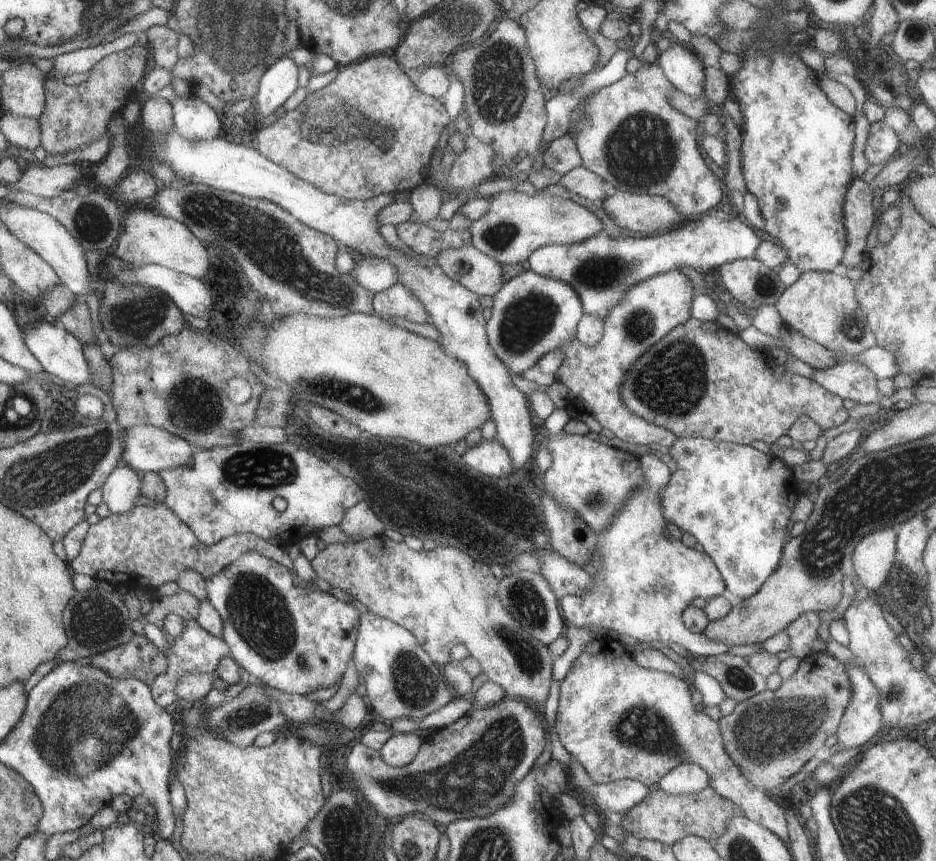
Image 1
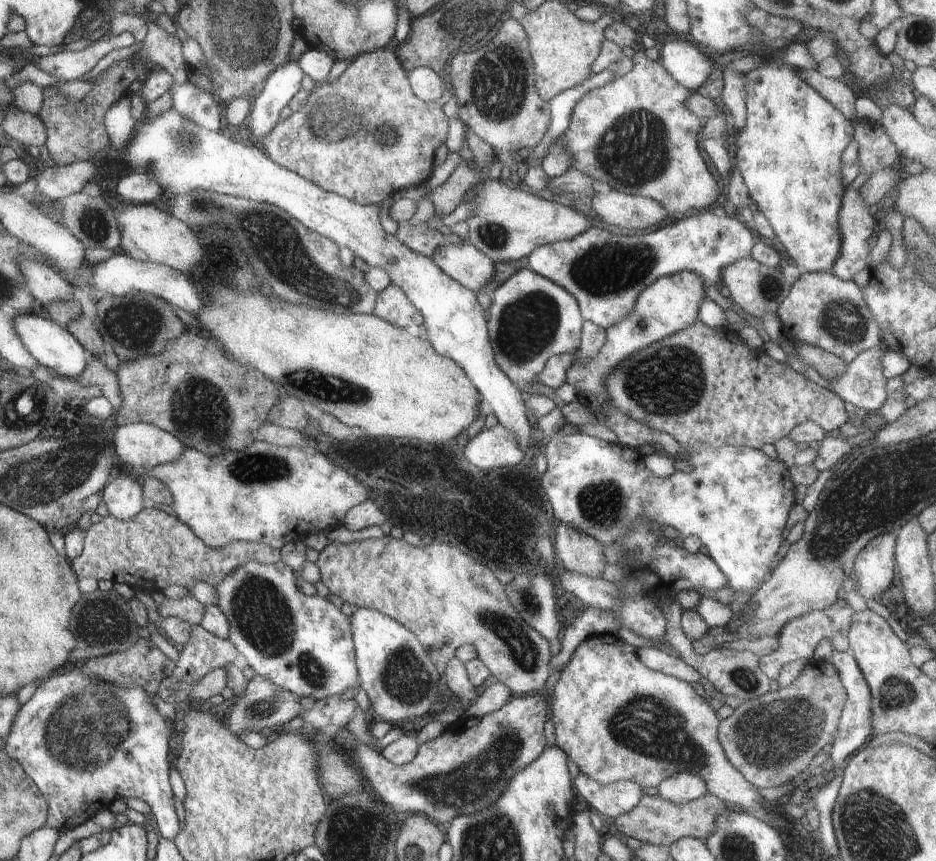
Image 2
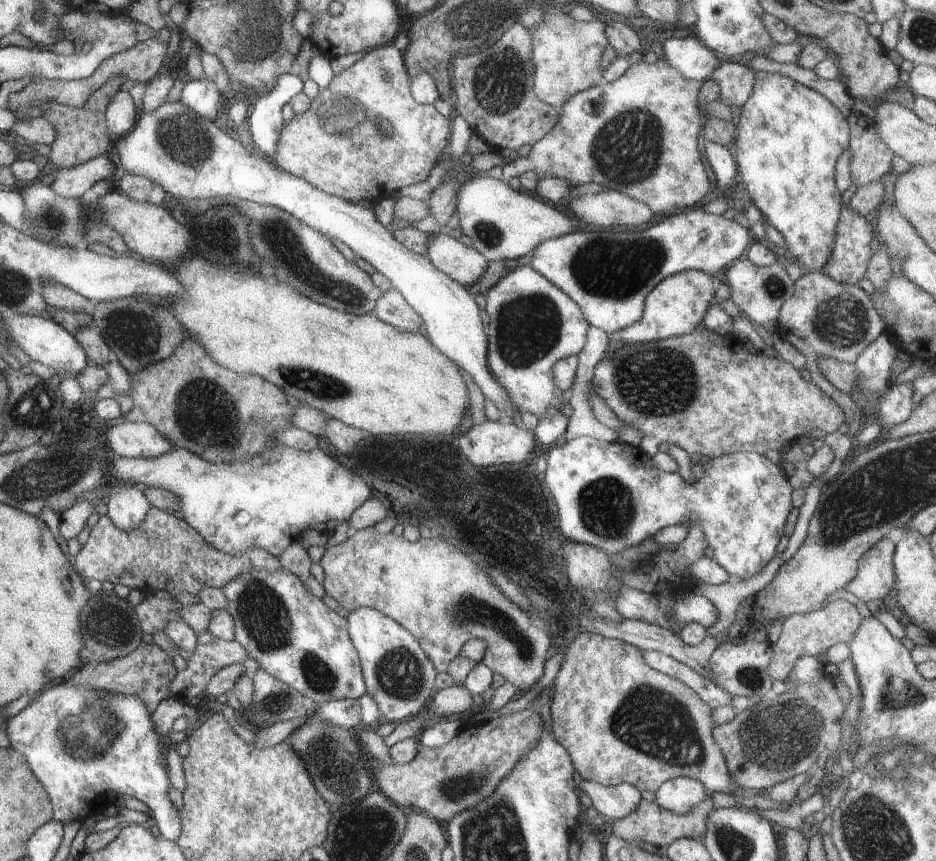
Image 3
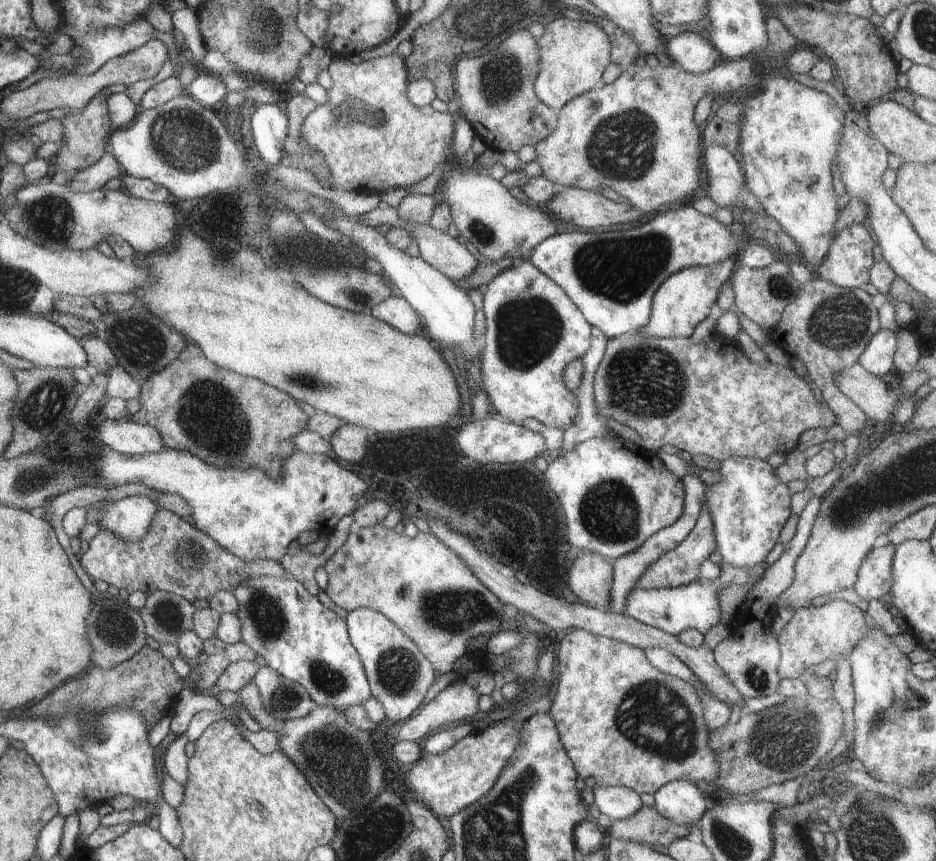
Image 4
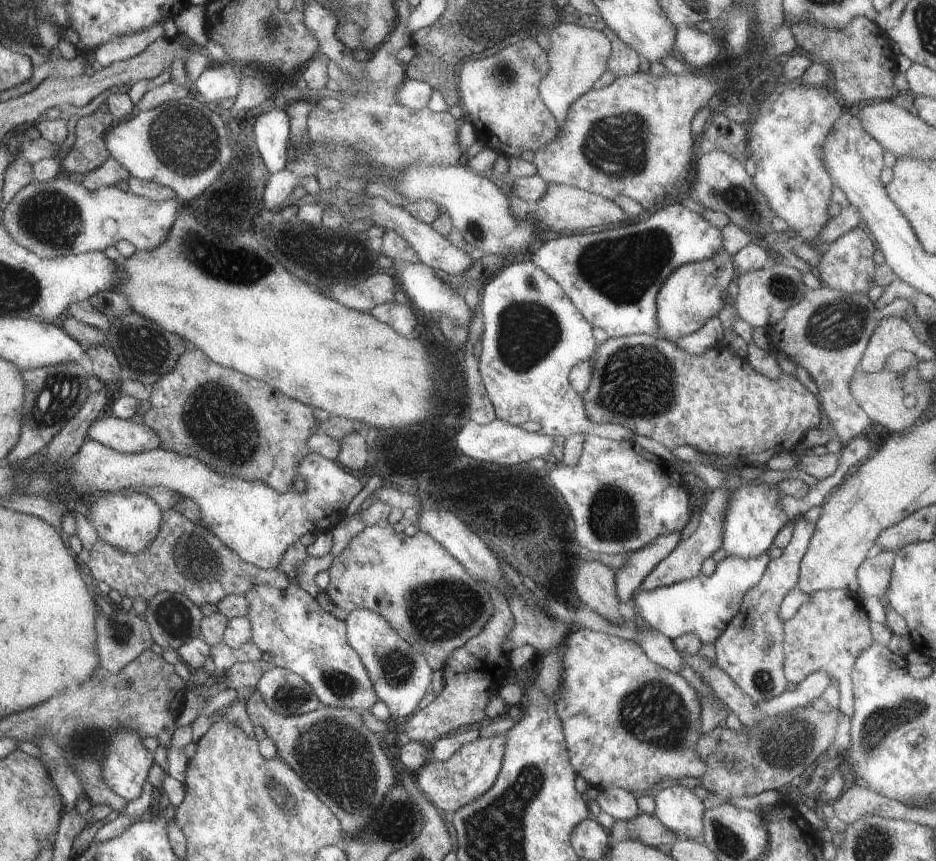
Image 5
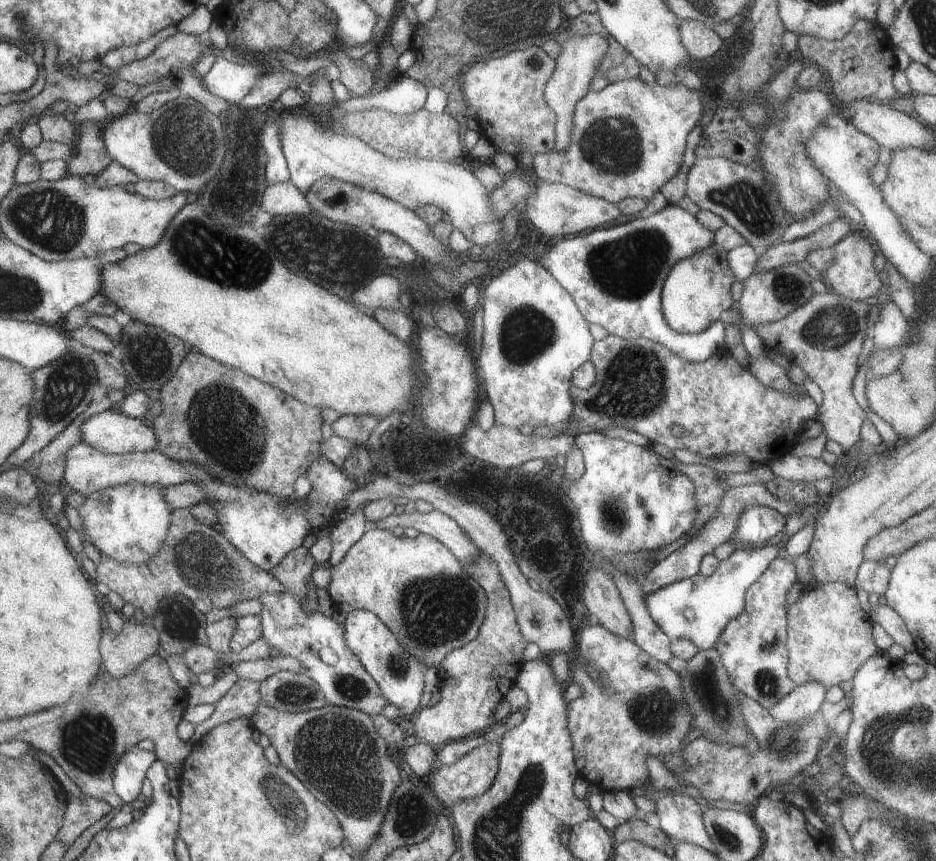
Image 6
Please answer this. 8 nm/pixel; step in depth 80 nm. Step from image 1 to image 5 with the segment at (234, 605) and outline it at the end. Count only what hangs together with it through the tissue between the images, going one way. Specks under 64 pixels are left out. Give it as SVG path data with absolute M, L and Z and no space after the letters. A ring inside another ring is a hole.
M291 584L286 590L278 590L277 587L272 585L255 585L248 593L244 595L249 602L249 613L248 618L250 618L251 629L252 631L252 641L256 646L259 646L266 654L271 656L270 660L275 664L275 666L282 667L283 669L288 669L294 671L296 674L299 674L307 683L310 683L310 686L313 688L314 692L317 694L317 697L321 700L323 706L329 707L340 707L347 709L354 709L359 711L370 711L371 708L376 704L380 698L378 698L377 691L374 688L374 682L371 678L368 669L361 661L361 656L358 656L357 651L355 651L350 644L349 640L346 640L346 626L344 626L344 621L336 620L332 614L328 614L313 596L310 596L303 588L300 588L296 584Z

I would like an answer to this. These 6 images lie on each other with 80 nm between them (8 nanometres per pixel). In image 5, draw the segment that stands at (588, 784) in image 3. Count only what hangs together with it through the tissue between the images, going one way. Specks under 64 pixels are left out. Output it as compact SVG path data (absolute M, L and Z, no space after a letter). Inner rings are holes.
M620 787L601 789L597 796L602 812L607 812L616 821L629 821L640 814L637 799L634 793Z

